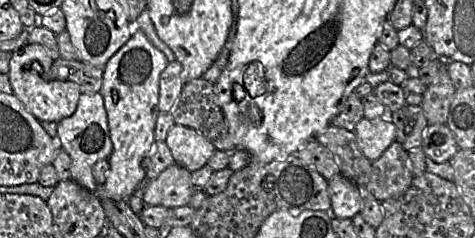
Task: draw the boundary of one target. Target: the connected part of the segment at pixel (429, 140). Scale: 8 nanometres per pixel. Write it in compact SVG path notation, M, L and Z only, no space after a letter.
M428 125L423 132L422 146L426 157L435 163L449 162L459 150L454 135L448 125Z

